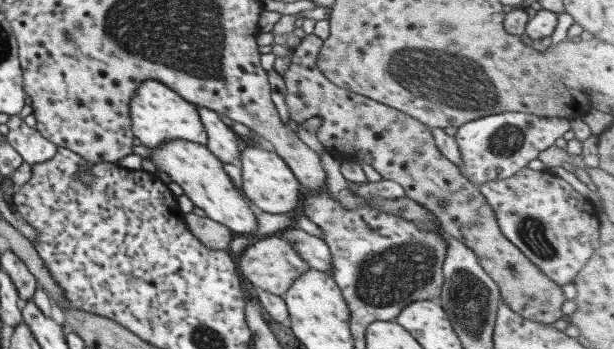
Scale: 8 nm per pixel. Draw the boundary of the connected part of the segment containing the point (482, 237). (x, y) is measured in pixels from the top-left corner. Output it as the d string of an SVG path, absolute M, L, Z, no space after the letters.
M305 34L299 44L293 49L289 58L288 69L280 76L286 88L284 102L287 106L289 118L296 124L318 116L323 121L316 133L317 140L328 150L338 150L342 154L362 159L370 164L384 180L397 182L404 189L404 196L414 200L420 206L429 210L438 222L440 228L450 236L458 239L464 246L477 256L478 264L485 273L496 283L502 302L516 314L531 321L551 324L558 318L563 318L560 306L565 298L560 285L552 282L533 262L530 262L501 232L496 218L484 197L479 193L477 186L470 184L459 173L459 168L438 152L438 147L431 137L431 129L420 121L414 120L402 111L390 108L375 100L338 88L320 74L316 66L316 57L323 40L311 34Z

